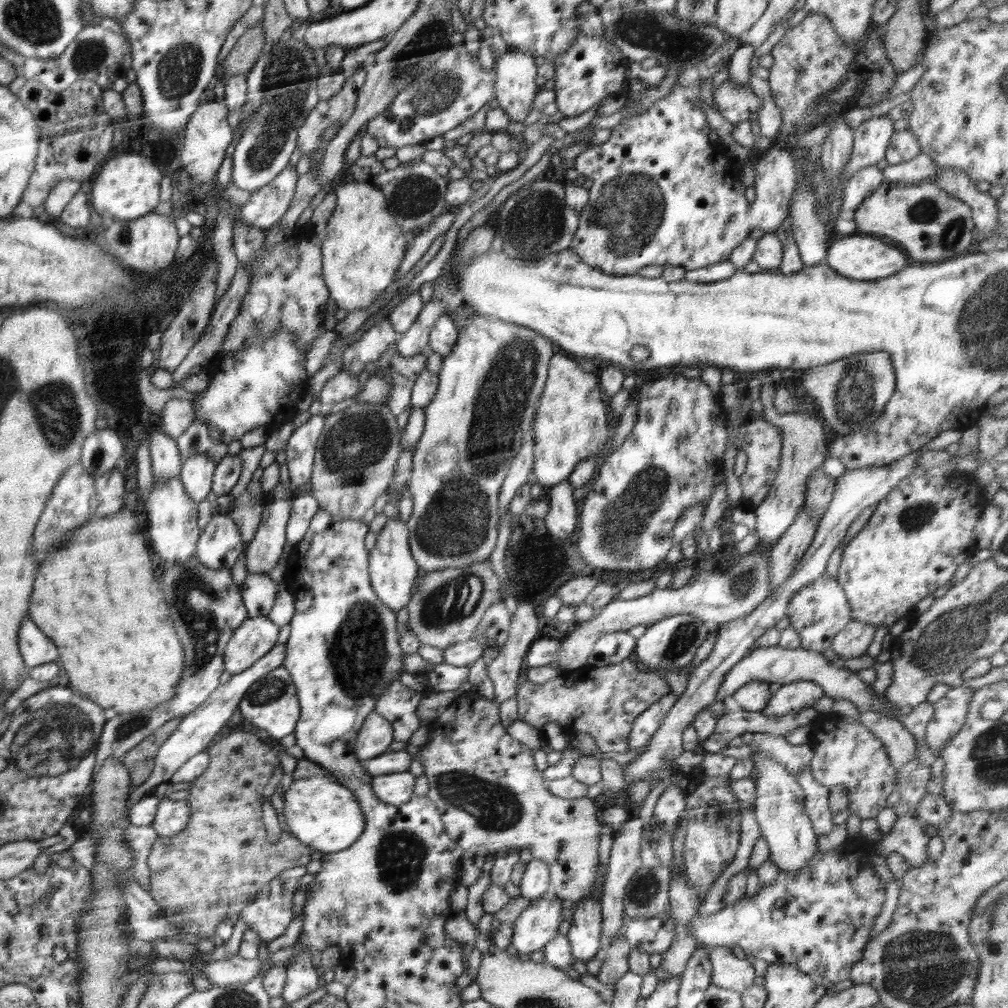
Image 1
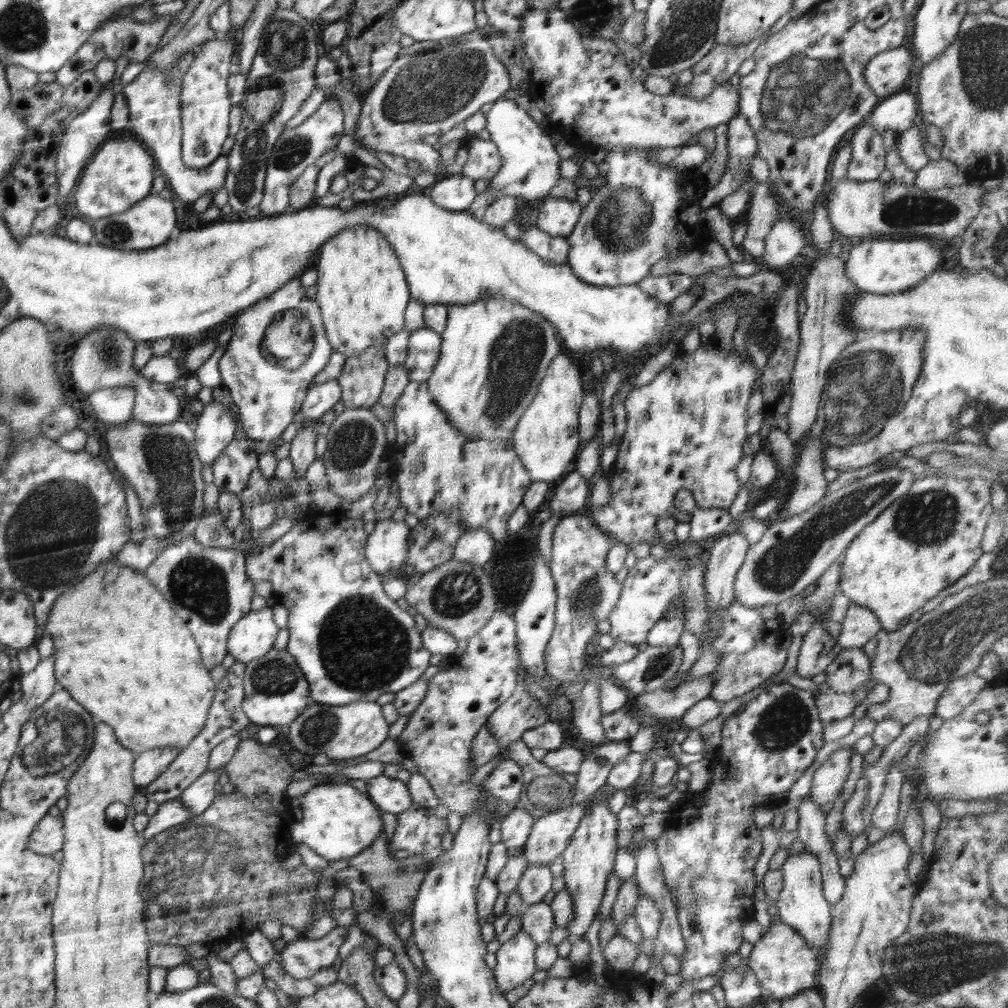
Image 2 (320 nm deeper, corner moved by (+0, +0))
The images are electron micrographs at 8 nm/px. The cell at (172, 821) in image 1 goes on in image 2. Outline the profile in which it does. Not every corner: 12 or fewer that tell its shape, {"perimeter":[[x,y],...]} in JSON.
{"perimeter":[[223,767],[204,771],[178,800],[190,818],[202,815],[218,797]]}

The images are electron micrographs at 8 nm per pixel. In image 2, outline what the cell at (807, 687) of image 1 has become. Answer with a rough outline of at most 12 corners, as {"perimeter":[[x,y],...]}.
{"perimeter":[[764,688],[656,845],[687,946],[720,970],[753,919],[752,815],[812,765],[812,692]]}

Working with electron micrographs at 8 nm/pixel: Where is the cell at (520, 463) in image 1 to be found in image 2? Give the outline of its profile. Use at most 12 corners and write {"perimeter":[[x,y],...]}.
{"perimeter":[[485,528],[466,531],[453,560],[483,567],[496,541]]}

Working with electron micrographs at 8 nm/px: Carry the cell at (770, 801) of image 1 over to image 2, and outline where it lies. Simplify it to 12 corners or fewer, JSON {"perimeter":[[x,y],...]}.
{"perimeter":[[790,855],[779,869],[779,920],[810,948],[828,948],[832,905],[821,864]]}

